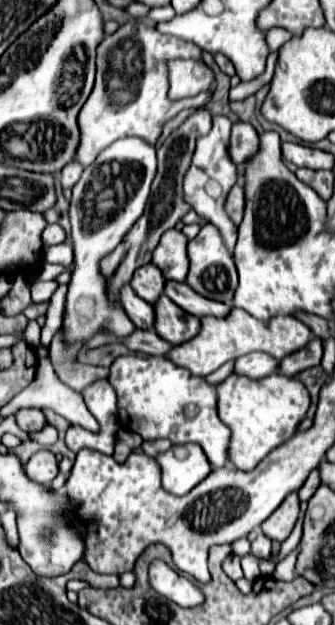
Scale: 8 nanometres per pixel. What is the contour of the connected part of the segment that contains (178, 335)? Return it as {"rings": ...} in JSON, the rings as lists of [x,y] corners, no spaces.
{"rings":[[[162,296],[156,302],[154,312],[156,312],[154,330],[172,346],[180,346],[182,342],[192,340],[200,332],[200,320],[186,314],[180,306],[174,306],[174,302],[170,302],[168,296]]]}

